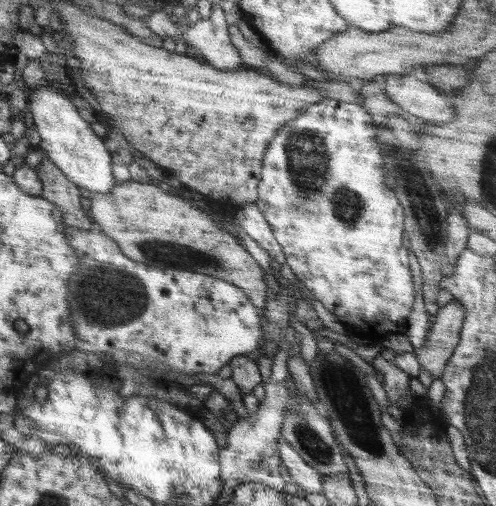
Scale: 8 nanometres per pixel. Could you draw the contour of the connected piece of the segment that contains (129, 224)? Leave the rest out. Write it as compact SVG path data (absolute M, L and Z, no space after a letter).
M129 180L119 182L109 194L95 193L86 207L89 216L93 218L95 227L115 240L126 257L138 263L150 265L150 267L183 268L217 279L224 279L241 288L253 305L262 310L265 308L265 301L271 297L270 289L265 284L266 273L245 250L241 238L215 224L208 214L199 211L185 199L165 193L163 189L159 189L155 185Z

